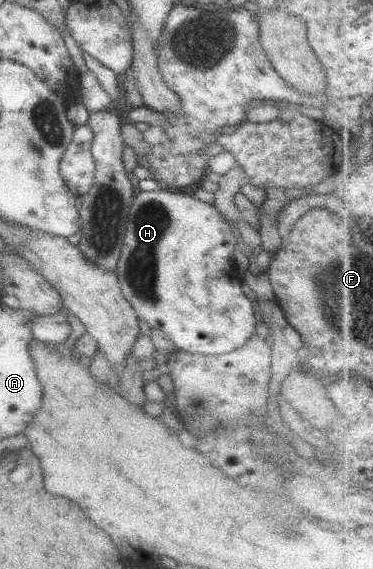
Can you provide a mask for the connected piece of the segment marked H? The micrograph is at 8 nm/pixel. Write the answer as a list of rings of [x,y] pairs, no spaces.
[[[137,189],[127,211],[125,235],[116,274],[122,297],[152,329],[161,329],[176,349],[191,354],[219,355],[245,344],[255,334],[255,303],[241,291],[241,274],[232,257],[237,234],[213,205],[187,193]]]

